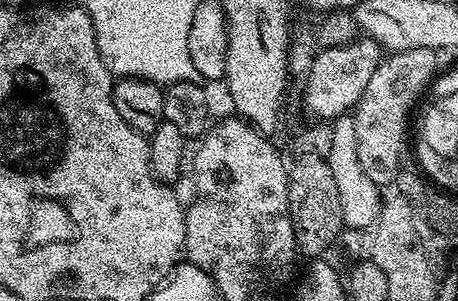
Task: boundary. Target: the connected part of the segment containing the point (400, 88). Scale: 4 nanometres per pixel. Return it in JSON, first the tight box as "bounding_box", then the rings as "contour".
{"bounding_box":[352,50,438,186],"contour":[[[403,50],[386,55],[375,74],[371,74],[371,82],[367,82],[363,98],[359,98],[357,107],[352,109],[355,134],[359,138],[359,166],[363,166],[363,174],[379,186],[392,185],[403,168],[401,155],[405,152],[409,115],[413,107],[415,112],[417,99],[427,92],[438,75],[433,71],[433,65],[433,55],[426,51]]]}

